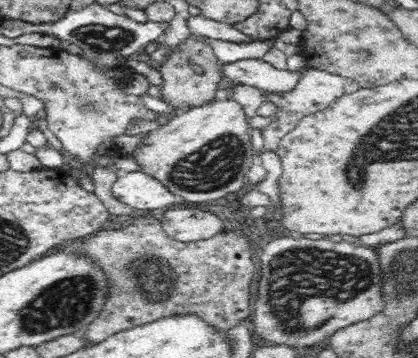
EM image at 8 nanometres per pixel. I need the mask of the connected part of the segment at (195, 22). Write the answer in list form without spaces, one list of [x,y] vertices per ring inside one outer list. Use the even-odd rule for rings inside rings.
[[[191,16],[187,19],[187,26],[192,36],[197,38],[209,38],[209,40],[224,40],[226,42],[237,42],[238,44],[250,44],[255,40],[238,30],[234,25],[218,22],[202,16]]]

